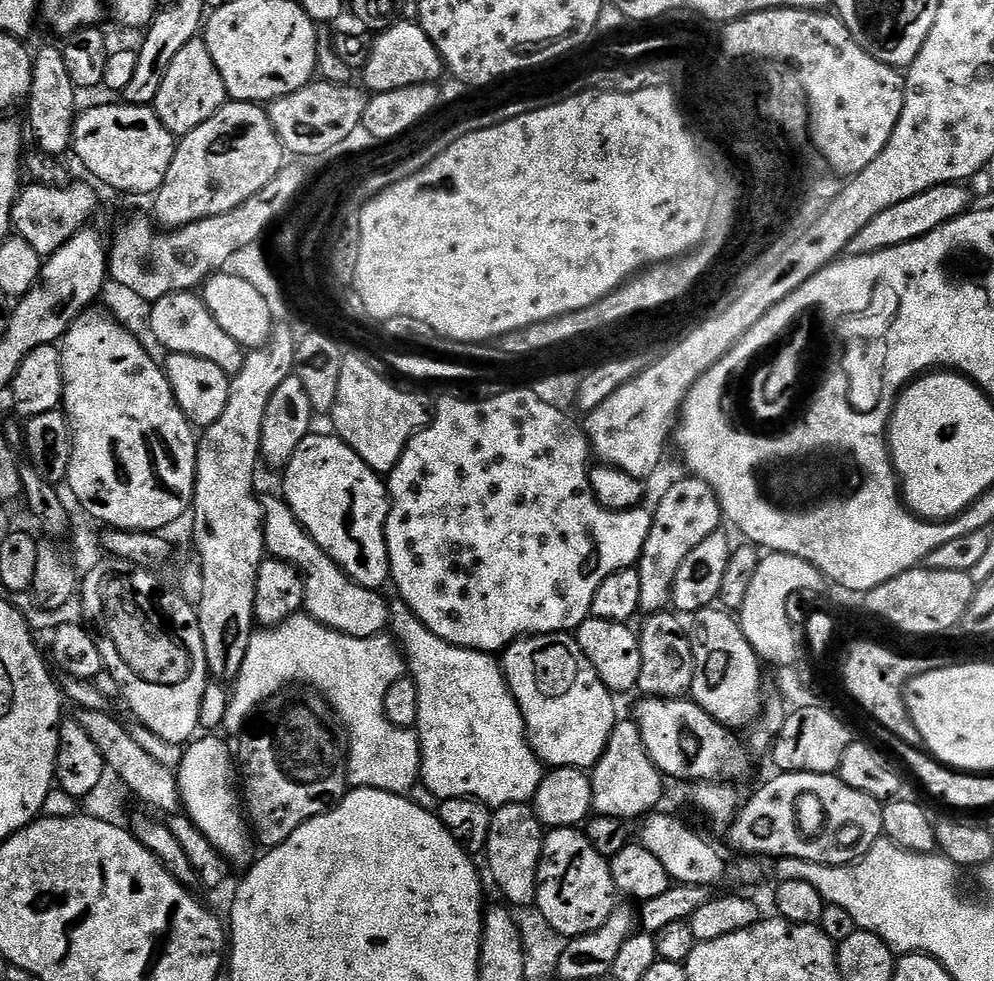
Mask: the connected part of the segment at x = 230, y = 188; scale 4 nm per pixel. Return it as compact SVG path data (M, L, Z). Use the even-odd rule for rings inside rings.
M225 102L202 126L179 137L174 162L170 162L170 170L166 170L166 178L151 201L151 215L161 229L171 230L226 214L258 194L285 167L284 159L284 147L267 111L259 103Z

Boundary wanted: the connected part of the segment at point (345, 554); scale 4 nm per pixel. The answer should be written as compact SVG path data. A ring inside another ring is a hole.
M310 434L306 438L302 438L302 442L298 442L298 450L291 456L291 458L288 459L287 465L282 472L282 475L284 475L284 492L282 491L282 498L290 506L290 510L294 514L294 518L298 518L298 522L301 524L301 526L303 526L305 530L308 531L313 542L316 543L316 545L320 547L322 551L324 551L326 555L330 557L330 559L332 559L333 562L337 564L337 566L341 568L341 570L346 573L351 580L358 582L360 585L362 585L363 588L374 588L377 590L383 589L383 584L385 583L387 585L390 580L390 569L388 566L388 547L386 546L386 534L384 533L384 524L388 520L388 485L382 479L381 473L375 472L375 470L370 466L366 466L366 462L362 462L362 458L358 458L358 454L354 454L354 450L350 445L346 443L345 440L341 440L340 437L335 434L329 434L329 436L316 435L317 434Z

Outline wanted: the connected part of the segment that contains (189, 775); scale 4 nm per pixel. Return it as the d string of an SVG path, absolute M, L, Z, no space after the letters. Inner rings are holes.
M204 734L193 739L184 748L184 757L175 769L180 803L183 815L189 816L206 834L210 846L218 850L218 854L228 861L233 869L244 870L253 863L250 825L246 819L245 809L242 807L242 796L238 791L238 768L234 763L234 752L228 749L224 740L219 740L219 735Z

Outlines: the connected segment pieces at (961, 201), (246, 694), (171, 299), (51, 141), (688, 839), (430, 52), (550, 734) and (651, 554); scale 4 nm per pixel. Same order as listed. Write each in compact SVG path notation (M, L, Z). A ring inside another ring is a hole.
M963 183L934 186L922 194L914 194L914 198L906 198L906 202L898 202L898 206L890 206L890 210L882 210L878 218L872 219L868 225L858 230L848 244L847 255L865 256L905 244L911 240L922 238L934 230L943 229L946 222L965 215L968 208L968 192Z
M303 611L295 612L290 618L286 618L286 622L275 624L272 628L261 627L259 630L253 631L250 638L250 646L246 646L246 662L244 663L244 671L242 673L242 685L244 684L244 692L233 691L228 698L226 706L226 718L224 719L223 731L225 733L232 732L238 734L244 729L245 722L256 709L262 707L271 696L276 693L285 691L289 686L303 686L311 691L319 692L328 702L328 707L336 713L337 720L344 725L345 733L350 741L348 750L348 782L352 788L373 788L374 790L382 790L383 792L394 792L397 794L411 793L411 788L418 784L420 780L420 737L416 735L411 728L395 728L393 724L386 718L386 710L384 703L386 702L386 690L390 690L392 683L401 679L406 672L406 661L398 651L397 645L394 643L393 637L388 634L371 636L370 638L354 638L347 636L341 632L336 632L332 628L328 628L325 624L320 624L313 616L305 614Z
M175 292L166 294L166 298L158 298L151 301L148 312L148 328L152 331L152 336L164 347L165 353L174 354L194 354L194 358L206 358L206 362L214 362L214 366L219 366L221 370L226 370L229 378L238 374L242 370L246 350L222 326L218 326L218 321L214 314L206 306L203 295L191 292Z
M42 46L35 51L32 63L30 94L26 101L28 122L36 136L37 148L43 155L63 157L71 149L73 126L78 115L76 108L78 90L67 73L61 47Z
M664 811L650 812L643 817L639 825L638 843L650 850L650 854L654 854L654 858L658 858L662 866L666 866L666 874L675 883L711 889L712 884L718 883L724 876L724 860L720 857L719 850L706 837L699 836L688 825L683 824L678 817Z
M401 19L371 41L368 60L362 69L362 84L372 94L389 92L415 84L436 84L439 76L445 75L445 72L444 59L438 54L434 42L426 38L419 23Z
M555 632L515 640L502 653L502 667L540 763L549 769L592 769L606 750L618 713L614 693L598 678L575 635Z
M695 478L687 479L688 480L674 481L673 484L661 494L660 501L657 502L656 508L653 507L651 509L652 521L650 522L650 534L646 534L646 546L642 546L642 554L634 565L638 570L638 602L640 603L640 612L644 614L665 611L665 609L671 605L674 574L678 574L678 569L682 566L682 561L684 561L702 541L710 538L710 534L719 532L722 528L720 503L714 494L714 490L710 490L710 486L706 486L706 482Z

